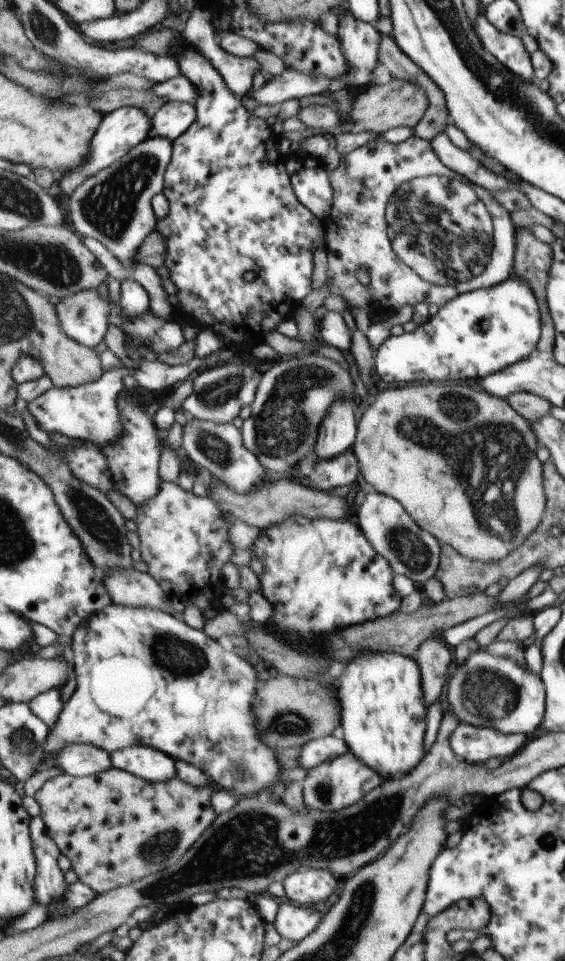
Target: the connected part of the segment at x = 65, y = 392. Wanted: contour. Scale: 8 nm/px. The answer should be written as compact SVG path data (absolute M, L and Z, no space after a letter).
M124 365L116 366L112 370L106 370L102 380L94 384L66 388L54 387L29 403L29 410L40 428L47 433L58 432L74 440L96 442L103 447L110 446L124 434L124 422L122 422L118 400L126 387L124 385L126 375Z

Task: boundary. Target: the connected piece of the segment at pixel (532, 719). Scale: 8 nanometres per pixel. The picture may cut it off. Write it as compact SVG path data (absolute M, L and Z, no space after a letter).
M478 648L464 664L453 663L443 701L460 721L496 728L502 733L535 736L544 718L544 685L540 676L508 658L492 656Z

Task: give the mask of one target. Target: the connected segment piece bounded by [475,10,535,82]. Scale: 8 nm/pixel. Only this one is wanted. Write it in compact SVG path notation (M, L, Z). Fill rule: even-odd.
M482 10L479 12L475 24L482 44L490 53L493 53L503 65L507 65L514 73L521 76L522 80L535 82L532 58L521 38L503 33L496 26L492 26L486 20Z

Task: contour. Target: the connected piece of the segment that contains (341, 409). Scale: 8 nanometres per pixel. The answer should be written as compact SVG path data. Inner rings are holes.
M354 400L334 402L328 418L322 422L318 436L318 454L322 460L332 460L346 454L357 439Z

